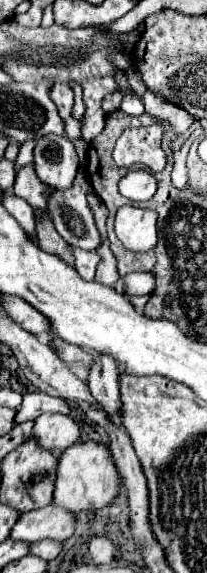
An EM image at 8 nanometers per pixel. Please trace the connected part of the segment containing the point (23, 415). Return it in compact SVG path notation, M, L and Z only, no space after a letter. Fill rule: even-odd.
M27 392L23 394L23 404L17 410L17 422L27 422L27 420L35 420L37 416L41 416L43 412L61 412L61 414L69 414L69 406L65 400L61 398L53 398L49 394L43 392Z

